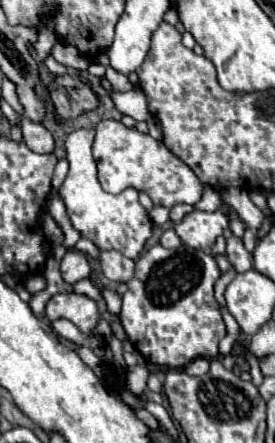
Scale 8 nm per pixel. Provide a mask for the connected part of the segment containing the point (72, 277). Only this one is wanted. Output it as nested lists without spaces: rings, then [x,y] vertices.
[[[71,251],[65,253],[65,257],[61,261],[61,275],[63,275],[63,279],[67,283],[73,285],[73,283],[77,283],[81,279],[87,279],[89,271],[91,271],[91,267],[89,267],[89,263],[87,263],[87,259],[83,255],[71,253]]]

